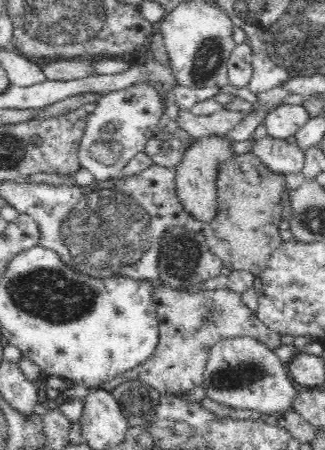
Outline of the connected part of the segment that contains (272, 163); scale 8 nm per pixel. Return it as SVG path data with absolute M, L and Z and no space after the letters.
M264 137L258 139L254 145L254 152L262 163L273 173L297 174L303 173L306 163L306 153L296 144L290 144L286 140Z

